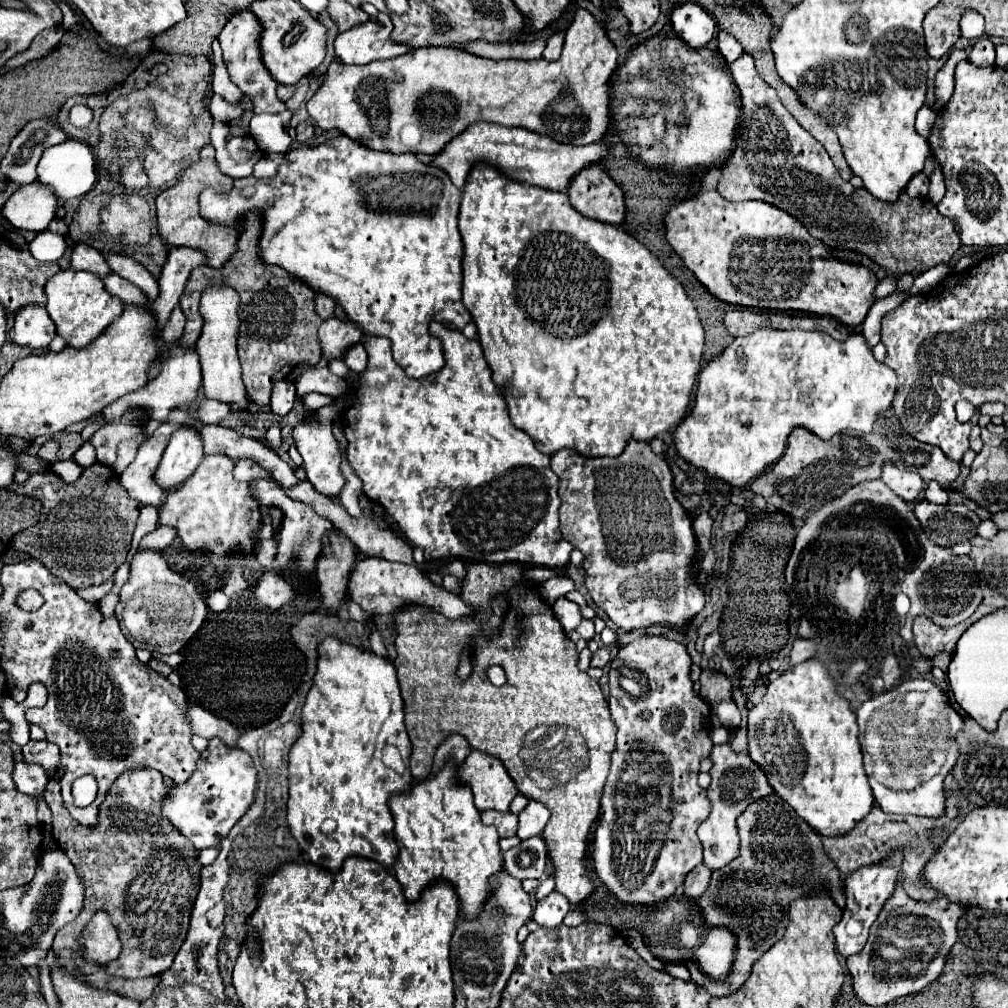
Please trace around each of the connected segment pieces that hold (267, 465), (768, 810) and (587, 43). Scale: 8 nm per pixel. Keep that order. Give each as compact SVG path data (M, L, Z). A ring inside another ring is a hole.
M207 425L199 427L205 453L223 453L231 459L253 459L263 469L271 471L271 475L283 485L293 487L299 483L295 477L295 471L271 449L267 449L263 443L247 439L243 435L237 435L233 429L225 429L219 425Z
M767 795L753 801L737 819L741 853L727 867L713 871L707 893L697 899L707 925L725 925L737 933L737 951L733 971L723 981L711 981L699 971L695 963L689 963L693 981L699 987L709 989L713 997L725 997L735 993L751 975L753 963L779 941L789 925L789 903L799 895L827 893L835 903L845 909L845 883L835 863L827 857L821 837L809 829L809 825L779 797Z
M579 9L573 23L565 31L561 57L557 61L535 59L485 59L473 57L471 53L463 53L455 47L419 47L409 53L387 59L373 61L371 65L343 65L333 61L325 83L313 95L307 105L311 119L321 129L337 129L343 135L367 145L375 151L389 153L405 153L405 151L421 151L427 155L439 153L453 137L465 131L471 123L483 119L489 123L499 123L505 127L523 127L539 135L547 135L559 143L569 145L589 145L597 143L605 137L611 115L609 115L609 77L617 67L617 49L607 39L601 23L593 19L593 15L585 9ZM405 125L421 127L421 141L417 147L409 147L401 141L401 129Z

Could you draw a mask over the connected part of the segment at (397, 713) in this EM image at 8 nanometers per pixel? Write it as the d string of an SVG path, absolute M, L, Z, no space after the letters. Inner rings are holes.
M327 637L319 647L317 673L303 705L303 733L289 751L289 803L287 821L299 847L309 859L323 869L337 873L347 857L365 857L377 861L385 869L393 867L397 859L397 843L393 841L393 817L389 811L389 797L409 793L413 777L409 769L403 775L395 775L393 769L381 761L381 749L395 745L405 763L409 763L411 743L405 731L403 699L399 691L397 671L391 661L373 653L357 651L357 647ZM325 819L335 819L337 829L323 833L319 827Z

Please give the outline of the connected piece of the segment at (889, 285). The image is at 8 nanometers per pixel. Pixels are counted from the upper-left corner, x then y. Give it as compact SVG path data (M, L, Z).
M885 277L885 279L875 287L875 301L881 299L881 297L887 297L889 293L893 293L893 291L895 291L895 283L897 283L897 279Z

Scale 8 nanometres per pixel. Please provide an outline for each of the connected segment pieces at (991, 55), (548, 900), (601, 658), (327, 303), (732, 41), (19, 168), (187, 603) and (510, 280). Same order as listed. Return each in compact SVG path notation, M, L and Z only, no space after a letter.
M979 39L971 53L969 53L969 61L975 65L991 65L995 63L995 47L989 39Z
M553 891L535 905L533 921L545 929L555 929L563 923L567 911L569 911L569 901L561 893Z
M601 647L599 651L593 653L593 657L591 657L591 667L599 667L599 669L603 669L609 661L611 661L611 653L609 653L609 649L607 649L607 647Z
M315 295L315 305L317 305L317 313L321 319L329 319L335 311L335 303L327 295Z
M725 31L717 33L717 41L719 41L719 53L723 55L723 59L727 63L733 63L735 59L739 59L743 55L743 47L739 45L739 41L735 37L731 37Z
M33 119L11 141L1 161L1 173L13 183L25 185L37 179L37 163L47 147L67 141L69 135L51 119Z
M143 551L133 557L129 579L119 591L119 601L115 617L127 641L135 649L157 651L161 655L177 653L197 633L209 611L195 583L171 571L159 551Z
M475 163L469 171L459 211L459 231L465 245L463 305L477 325L479 341L485 351L485 359L493 371L495 383L505 387L511 421L535 441L535 447L541 453L553 455L559 449L575 449L585 457L617 457L623 453L629 439L651 441L659 433L673 431L683 421L689 409L697 373L701 369L705 331L701 319L697 317L697 309L693 307L685 289L635 237L627 235L621 227L583 217L569 203L569 197L565 193L513 181L511 177L503 175L499 169L487 163Z

